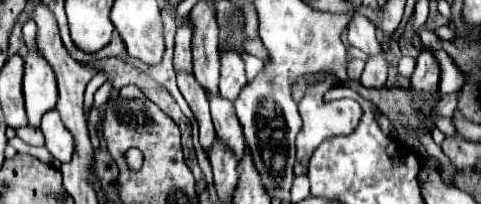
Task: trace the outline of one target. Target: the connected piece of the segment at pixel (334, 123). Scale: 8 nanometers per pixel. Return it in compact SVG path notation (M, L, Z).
M323 72L323 76L315 84L311 84L307 88L307 92L305 92L305 96L303 96L301 104L299 104L299 114L303 118L303 128L301 128L301 132L297 136L297 160L301 160L303 156L311 156L313 150L323 140L327 140L327 138L333 138L333 136L349 136L357 128L357 124L359 124L359 120L363 116L359 103L356 101L350 103L352 99L339 99L329 103L323 101L323 94L331 86L335 86L335 82L337 82L337 78L331 72Z

